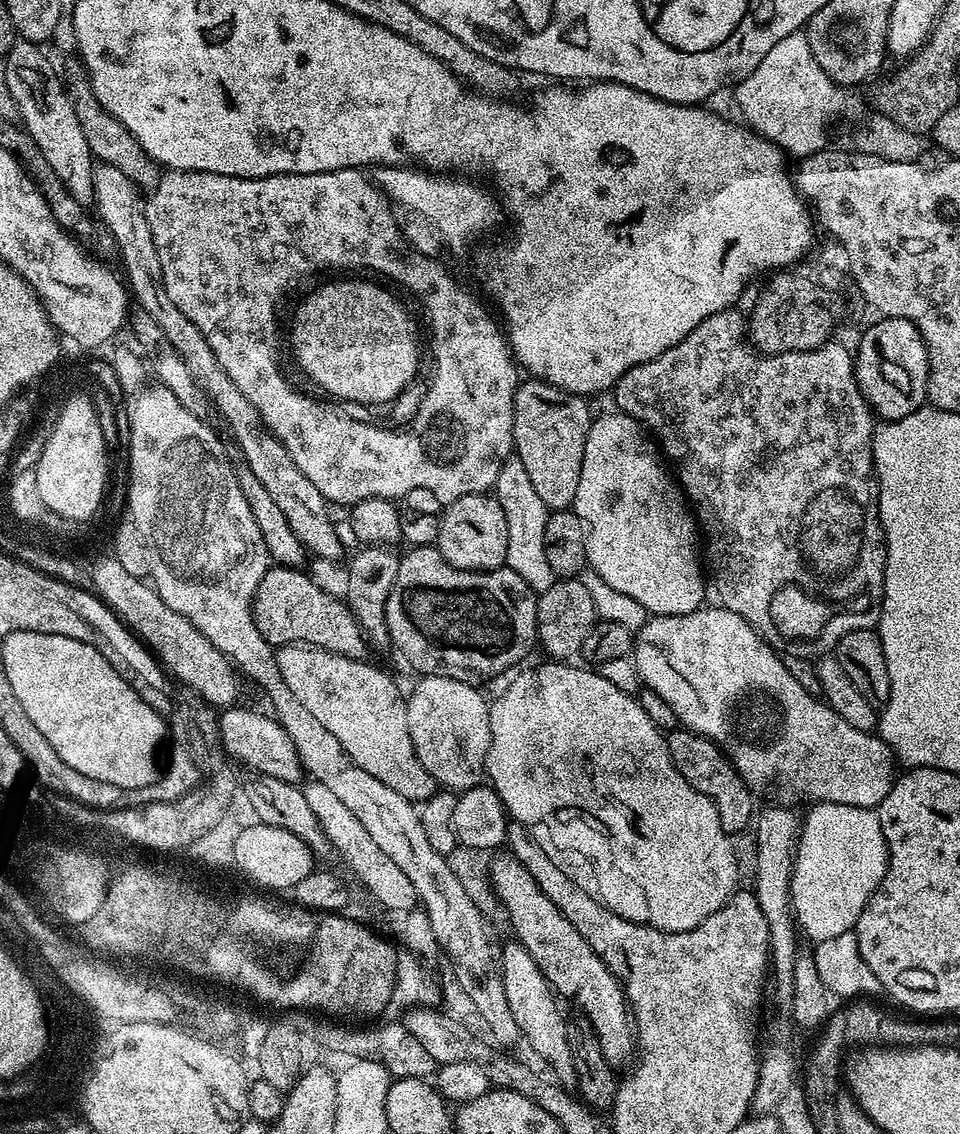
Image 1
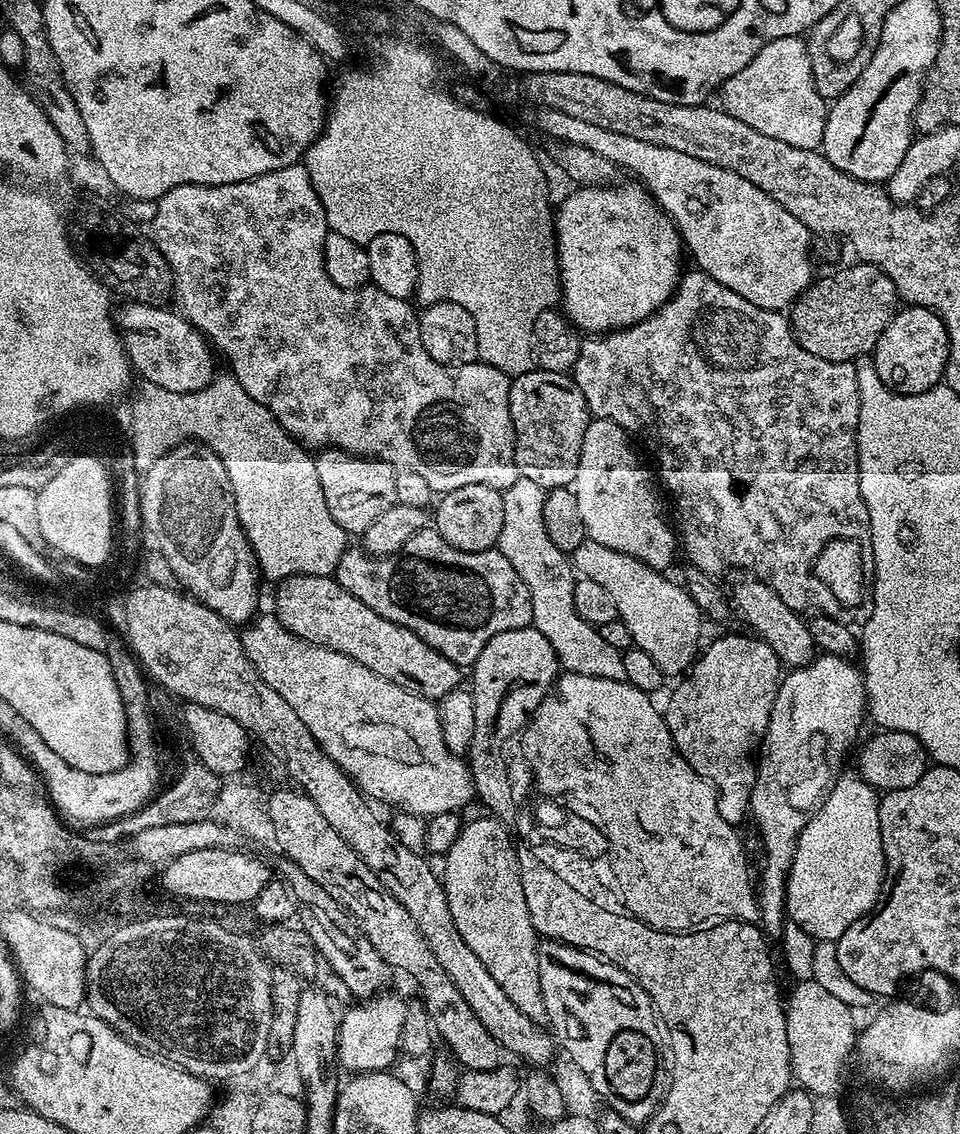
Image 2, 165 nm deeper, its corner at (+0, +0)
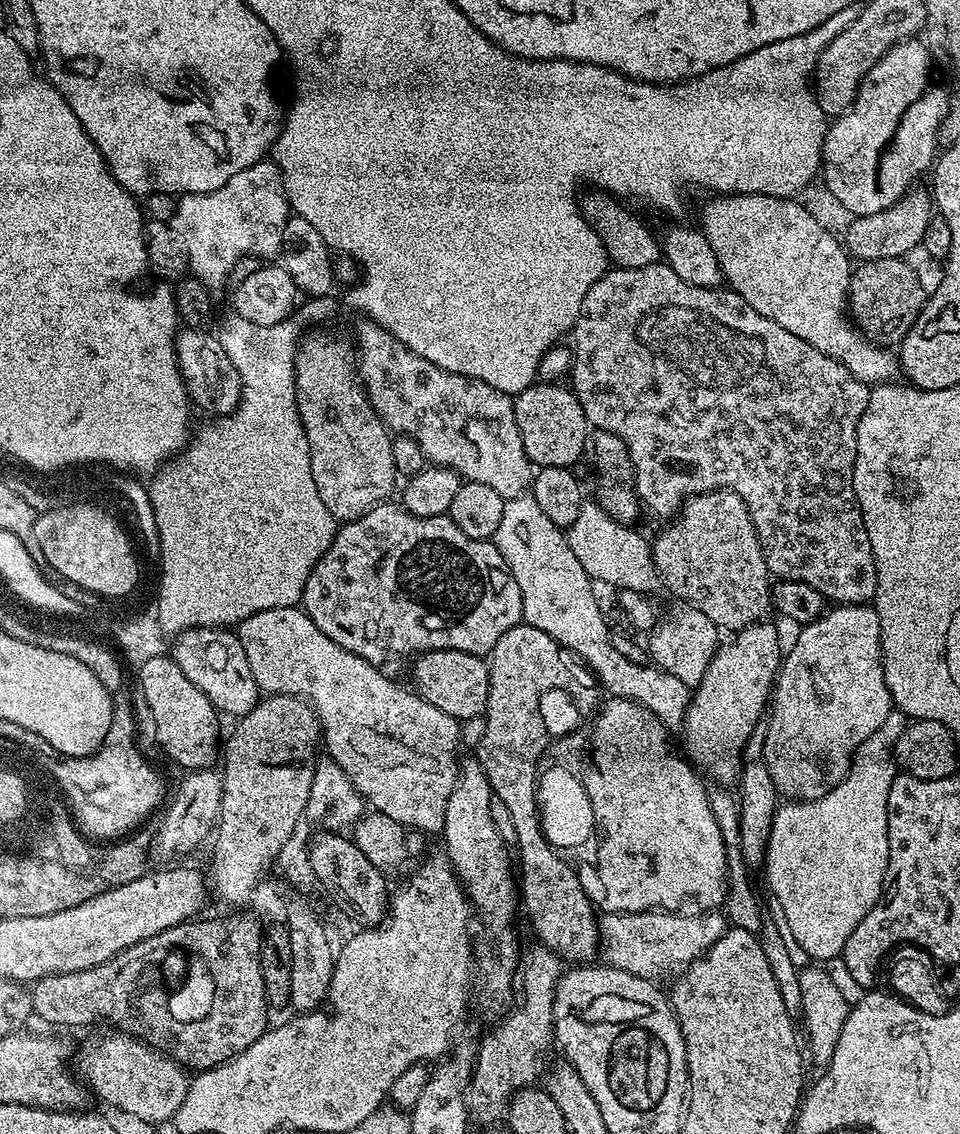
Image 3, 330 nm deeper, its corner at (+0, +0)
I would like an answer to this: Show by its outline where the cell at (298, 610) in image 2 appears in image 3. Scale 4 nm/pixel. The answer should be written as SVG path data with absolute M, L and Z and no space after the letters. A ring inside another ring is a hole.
M436 650L421 652L413 660L416 660L412 664L416 695L430 702L430 706L438 706L442 714L450 714L457 722L484 716L488 705L488 665L481 657L458 650Z

